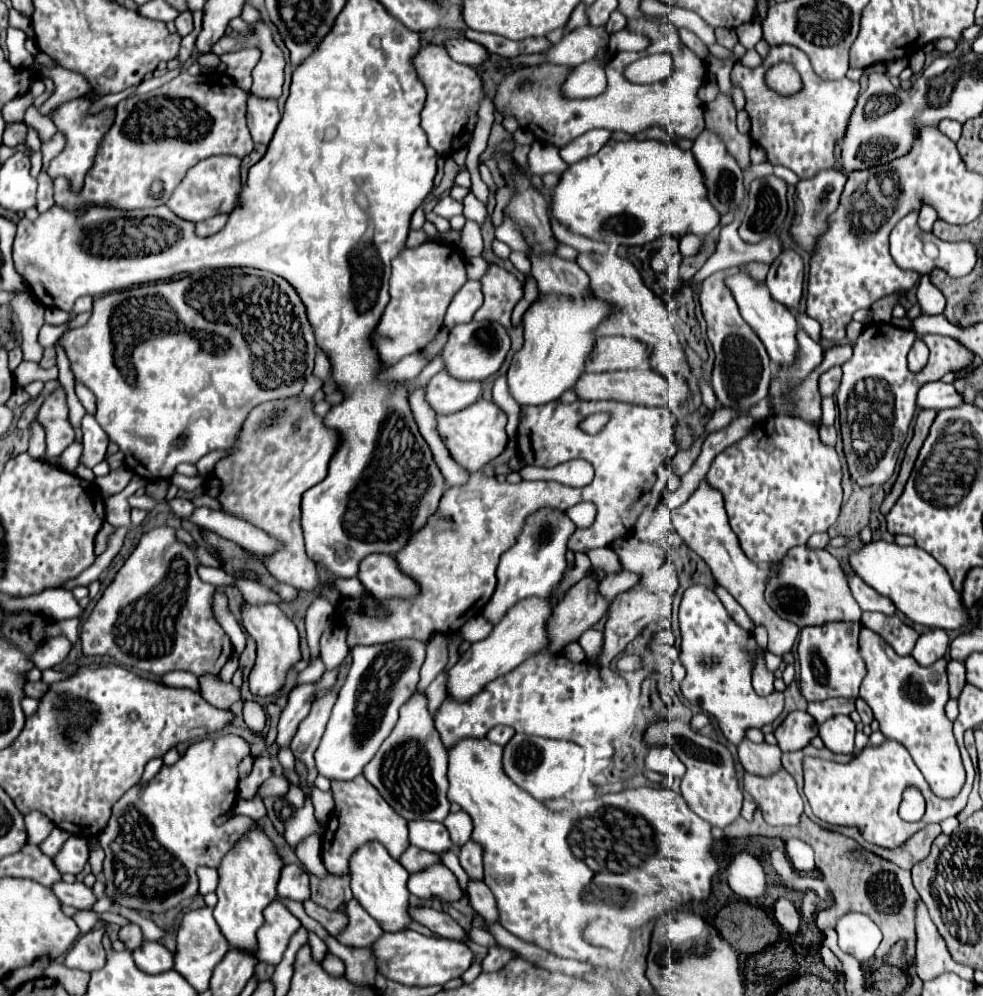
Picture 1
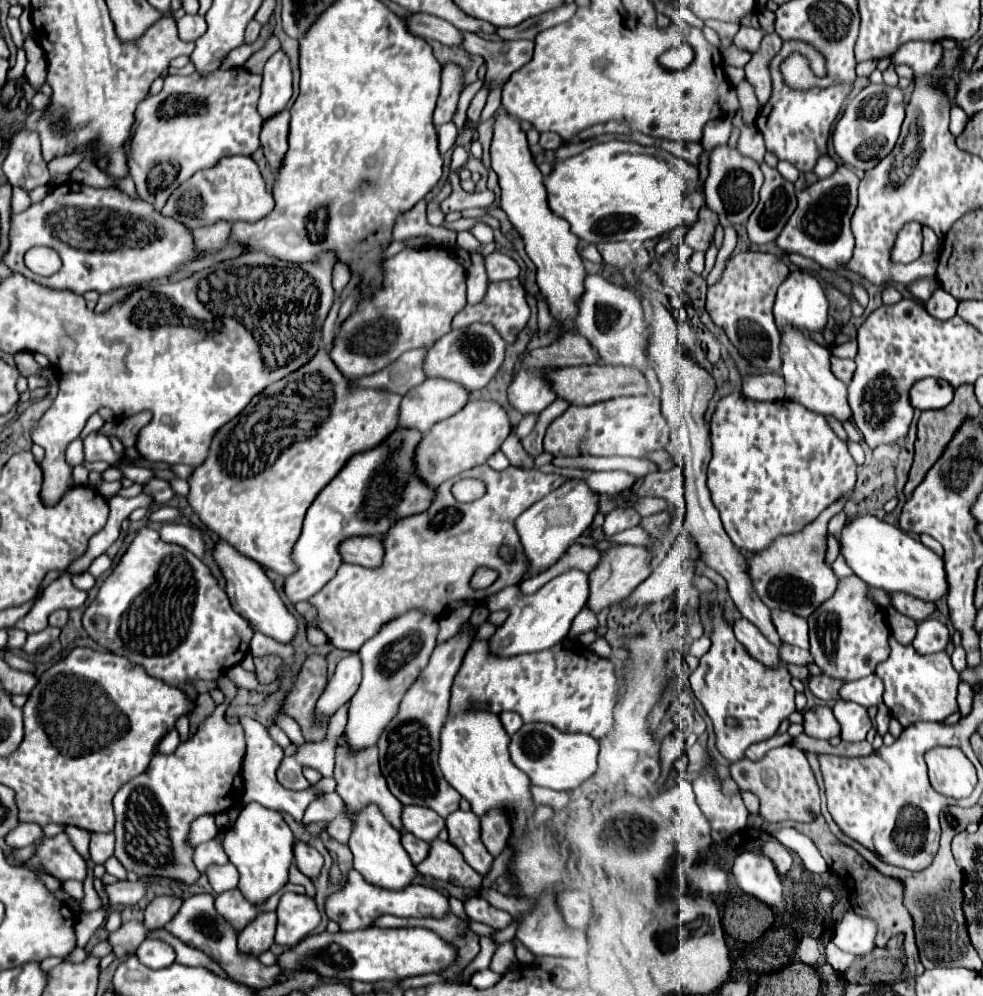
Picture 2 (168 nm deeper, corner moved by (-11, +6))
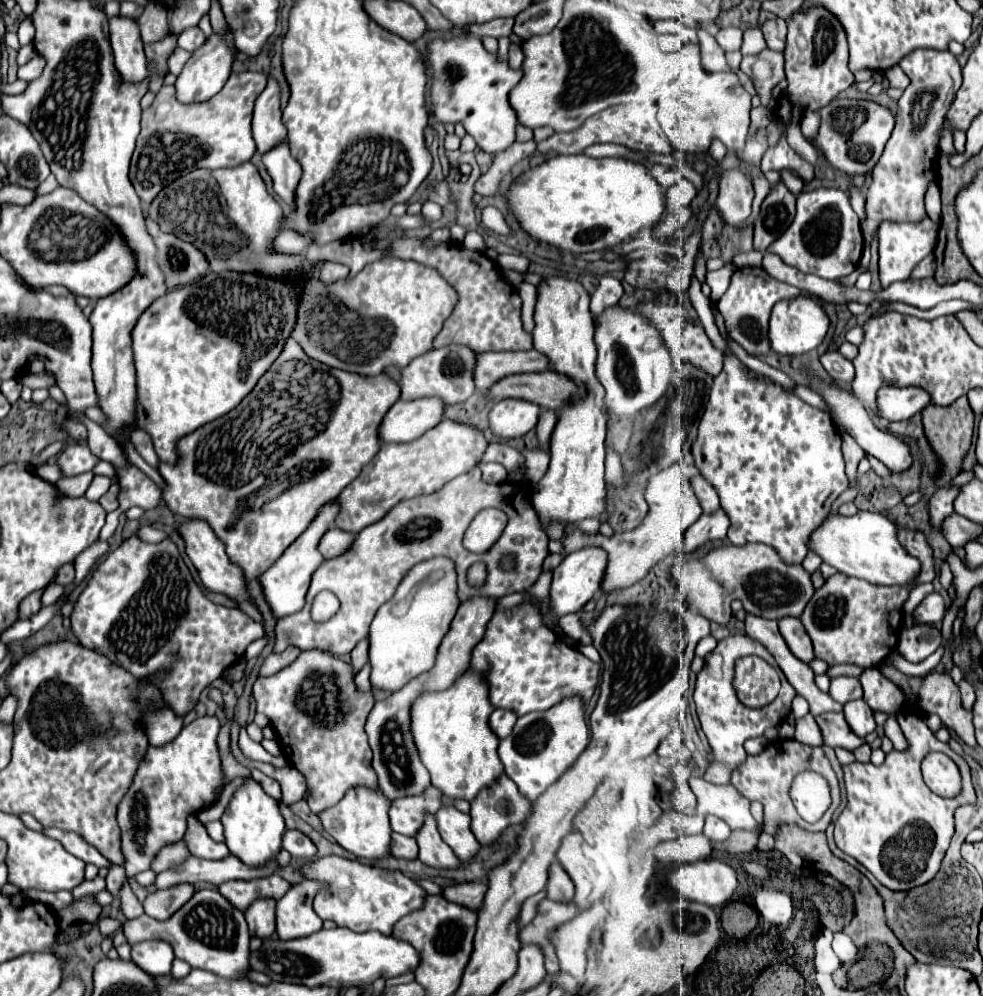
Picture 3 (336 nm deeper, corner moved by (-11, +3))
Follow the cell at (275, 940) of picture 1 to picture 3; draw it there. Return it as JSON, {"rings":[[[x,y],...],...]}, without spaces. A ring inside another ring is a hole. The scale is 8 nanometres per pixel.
{"rings":[[[304,880],[276,902],[276,934],[280,940],[304,938],[322,928],[322,920],[312,908],[312,900],[322,888],[322,882]]]}

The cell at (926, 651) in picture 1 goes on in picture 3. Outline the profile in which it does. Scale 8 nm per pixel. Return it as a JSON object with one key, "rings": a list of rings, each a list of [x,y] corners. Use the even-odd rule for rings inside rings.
{"rings":[[[916,624],[908,630],[902,630],[896,648],[908,662],[922,662],[934,650],[938,650],[942,640],[944,638],[940,628],[930,624]]]}

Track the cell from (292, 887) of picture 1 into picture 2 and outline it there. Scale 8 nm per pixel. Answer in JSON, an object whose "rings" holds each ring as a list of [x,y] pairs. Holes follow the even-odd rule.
{"rings":[[[302,841],[294,843],[294,861],[306,877],[316,877],[324,865],[322,855],[314,847],[310,847],[308,843],[302,843]]]}

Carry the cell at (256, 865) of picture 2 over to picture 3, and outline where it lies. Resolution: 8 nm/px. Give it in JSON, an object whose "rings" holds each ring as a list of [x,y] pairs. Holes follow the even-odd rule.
{"rings":[[[248,780],[246,786],[234,794],[230,806],[222,816],[222,824],[224,824],[224,838],[226,838],[224,844],[228,846],[230,854],[240,858],[250,868],[264,868],[282,850],[282,836],[286,832],[286,826],[278,810],[278,802],[270,798],[260,788],[260,784],[252,780]]]}

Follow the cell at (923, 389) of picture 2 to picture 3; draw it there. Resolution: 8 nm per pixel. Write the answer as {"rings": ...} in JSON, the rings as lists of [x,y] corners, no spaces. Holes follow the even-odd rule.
{"rings":[[[886,386],[878,394],[878,410],[880,416],[886,420],[906,420],[922,412],[930,404],[932,404],[930,394],[920,386],[908,386],[908,388]]]}

